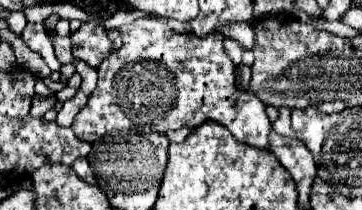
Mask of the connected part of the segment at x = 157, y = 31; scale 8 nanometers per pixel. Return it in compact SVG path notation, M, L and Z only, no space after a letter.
M141 18L141 20L135 20L123 28L119 28L119 34L121 34L121 40L123 40L123 46L115 52L115 54L109 54L107 60L103 60L103 64L99 64L97 72L99 72L99 82L97 82L97 88L93 90L87 106L83 110L79 110L79 114L75 116L73 120L73 126L71 130L75 132L75 136L79 140L85 140L85 142L95 142L97 138L105 136L107 132L111 130L137 130L137 132L169 132L169 130L179 130L179 128L197 128L199 124L207 122L207 120L213 120L217 124L223 124L233 136L235 140L247 144L247 146L253 146L253 148L269 148L269 134L271 134L271 120L267 118L267 112L265 112L265 104L261 104L261 100L257 96L251 96L251 92L245 92L245 90L239 90L235 86L235 64L229 60L225 48L223 48L223 40L225 36L223 34L211 34L207 38L199 38L199 36L193 36L193 34L177 34L173 32L165 22L161 20L153 20L153 18Z

